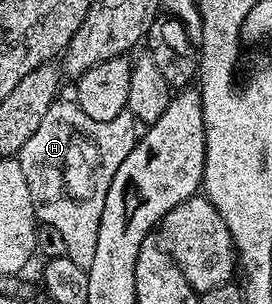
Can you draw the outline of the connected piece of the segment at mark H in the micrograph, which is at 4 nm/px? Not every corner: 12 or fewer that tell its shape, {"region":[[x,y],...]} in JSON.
{"region":[[51,103],[17,157],[36,219],[87,270],[130,112]]}

